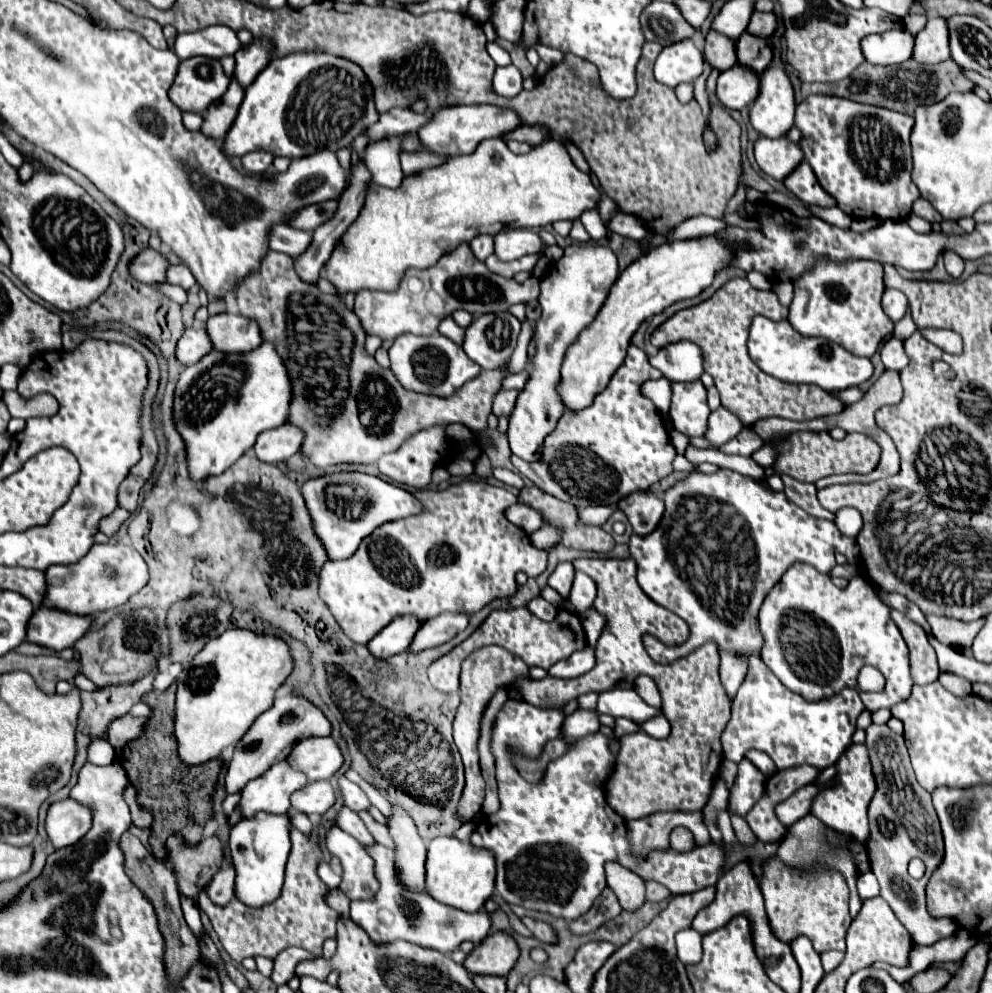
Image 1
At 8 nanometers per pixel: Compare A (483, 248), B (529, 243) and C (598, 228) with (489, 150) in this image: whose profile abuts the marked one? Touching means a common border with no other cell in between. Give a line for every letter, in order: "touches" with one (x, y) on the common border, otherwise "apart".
A: touches (481, 234)
B: touches (523, 228)
C: touches (586, 211)

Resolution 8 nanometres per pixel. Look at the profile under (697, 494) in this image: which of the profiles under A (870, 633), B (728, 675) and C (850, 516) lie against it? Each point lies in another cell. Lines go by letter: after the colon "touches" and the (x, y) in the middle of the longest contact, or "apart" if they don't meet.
A: touches (771, 590)
B: touches (735, 652)
C: touches (842, 531)

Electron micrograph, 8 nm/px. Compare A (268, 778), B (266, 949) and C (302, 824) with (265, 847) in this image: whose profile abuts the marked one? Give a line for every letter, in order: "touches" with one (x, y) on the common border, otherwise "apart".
A: touches (266, 812)
B: touches (282, 881)
C: touches (290, 819)

